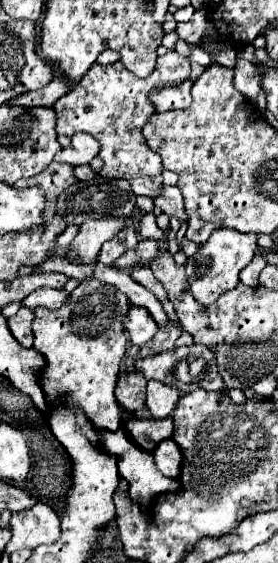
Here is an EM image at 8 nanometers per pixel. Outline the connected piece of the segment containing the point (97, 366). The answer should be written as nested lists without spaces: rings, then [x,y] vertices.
[[[90,279],[90,283],[82,281],[70,293],[66,303],[56,311],[50,311],[44,307],[34,309],[34,315],[36,315],[34,323],[32,323],[34,349],[38,353],[42,353],[46,359],[46,367],[42,369],[42,381],[46,385],[44,391],[46,391],[46,397],[50,399],[50,403],[62,403],[64,395],[72,391],[74,401],[78,403],[78,407],[82,407],[82,411],[86,413],[90,423],[94,423],[96,427],[118,429],[118,423],[122,423],[122,415],[120,415],[120,407],[114,397],[114,387],[116,387],[116,379],[118,379],[120,361],[126,353],[124,321],[128,319],[128,311],[130,311],[130,299],[118,287],[100,283],[98,279]]]

